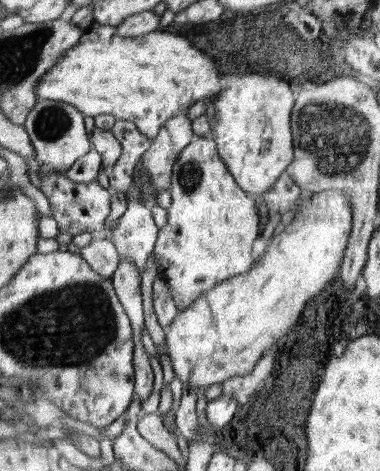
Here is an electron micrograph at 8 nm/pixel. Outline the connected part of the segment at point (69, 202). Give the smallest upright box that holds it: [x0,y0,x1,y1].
[40,172,114,236]

